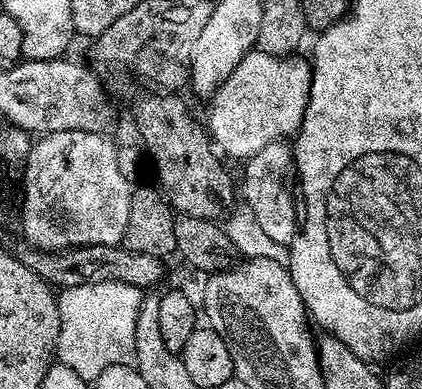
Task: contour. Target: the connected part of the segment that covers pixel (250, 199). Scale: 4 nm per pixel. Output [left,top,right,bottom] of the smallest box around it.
[244,140,299,246]

